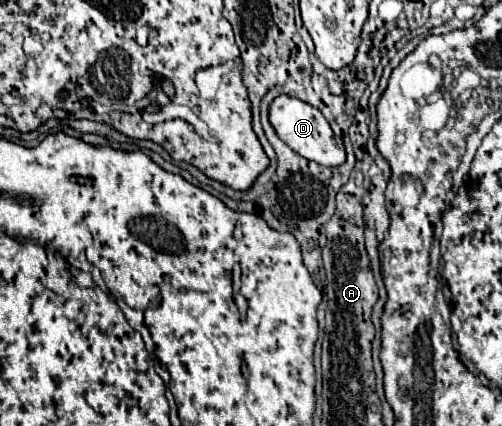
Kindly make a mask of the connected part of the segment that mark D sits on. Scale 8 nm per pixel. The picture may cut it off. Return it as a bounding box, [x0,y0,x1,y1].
[270,95,346,167]

